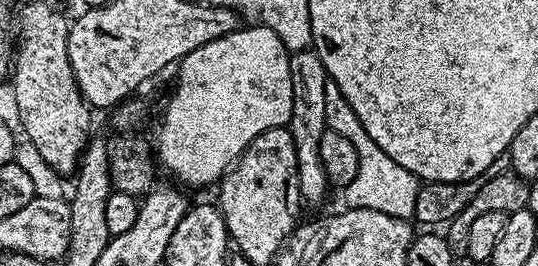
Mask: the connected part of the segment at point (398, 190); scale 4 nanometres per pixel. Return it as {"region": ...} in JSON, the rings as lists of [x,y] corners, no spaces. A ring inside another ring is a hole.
{"region":[[[327,80],[324,97],[328,131],[343,134],[343,138],[349,139],[351,146],[359,150],[359,174],[355,174],[353,181],[344,188],[344,203],[351,208],[379,210],[379,214],[391,214],[391,218],[412,221],[415,214],[415,198],[419,198],[422,181],[418,180],[415,174],[411,174],[411,170],[403,170],[403,166],[399,166],[395,158],[383,154],[383,150],[379,150],[379,146],[371,142],[371,134],[363,130],[363,122],[355,118],[355,110],[351,110],[347,98],[343,98],[343,90],[339,90],[339,86],[335,86],[333,80]]]}

